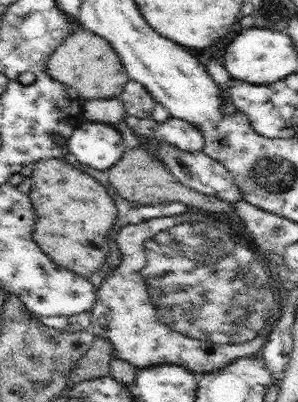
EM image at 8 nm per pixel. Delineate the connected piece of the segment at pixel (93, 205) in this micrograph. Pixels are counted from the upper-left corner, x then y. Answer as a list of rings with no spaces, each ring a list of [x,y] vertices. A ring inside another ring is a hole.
[[[63,159],[39,160],[32,167],[29,196],[37,216],[33,240],[56,265],[89,279],[107,260],[107,232],[117,218],[113,198],[93,176]]]

